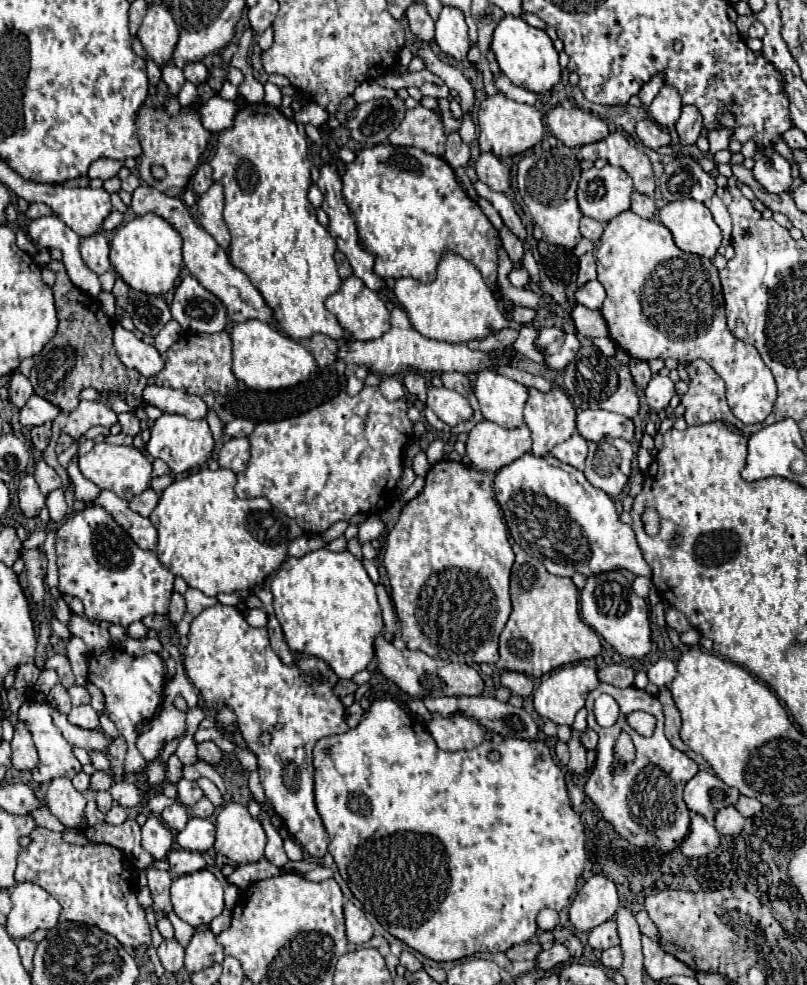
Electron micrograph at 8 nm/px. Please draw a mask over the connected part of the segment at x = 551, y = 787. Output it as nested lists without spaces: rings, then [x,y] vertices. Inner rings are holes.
[[[378,699],[370,705],[370,711],[364,715],[356,729],[350,729],[342,735],[330,735],[320,739],[314,745],[314,787],[316,787],[316,809],[322,817],[322,823],[330,835],[328,851],[334,857],[334,863],[348,883],[354,897],[382,923],[382,927],[410,945],[414,951],[422,953],[434,961],[456,961],[480,951],[506,951],[518,943],[530,941],[536,933],[536,913],[542,907],[552,907],[562,911],[574,889],[576,881],[586,865],[586,849],[584,849],[584,825],[580,817],[570,807],[570,797],[566,791],[566,781],[560,767],[554,763],[550,749],[542,741],[524,741],[524,739],[504,739],[504,743],[496,745],[492,741],[484,741],[474,749],[464,751],[442,751],[428,729],[406,715],[392,699]],[[490,751],[498,751],[502,759],[498,763],[488,761]]]

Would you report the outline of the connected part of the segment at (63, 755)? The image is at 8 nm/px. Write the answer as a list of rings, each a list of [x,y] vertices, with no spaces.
[[[24,703],[18,711],[18,719],[24,719],[28,723],[28,729],[32,733],[34,745],[38,749],[38,767],[32,769],[34,781],[36,783],[48,783],[54,777],[74,777],[76,773],[82,771],[80,761],[72,753],[72,745],[60,735],[60,729],[52,723],[52,707],[50,705],[40,705],[40,703]]]

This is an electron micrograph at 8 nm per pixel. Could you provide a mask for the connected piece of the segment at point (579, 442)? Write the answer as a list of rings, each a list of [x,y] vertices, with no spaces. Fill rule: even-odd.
[[[574,433],[574,435],[572,435],[570,439],[566,439],[564,443],[558,443],[558,445],[550,451],[552,457],[556,457],[556,459],[560,459],[562,463],[568,463],[568,465],[572,465],[572,467],[576,467],[576,469],[580,469],[580,471],[584,471],[586,453],[588,453],[588,441],[586,441],[582,435],[578,435],[578,433]]]

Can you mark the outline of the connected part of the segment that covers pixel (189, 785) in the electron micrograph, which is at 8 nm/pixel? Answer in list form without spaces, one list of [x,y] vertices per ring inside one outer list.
[[[180,779],[178,781],[178,801],[186,807],[194,805],[198,799],[204,797],[204,791],[198,787],[196,781],[186,781],[186,779]]]

